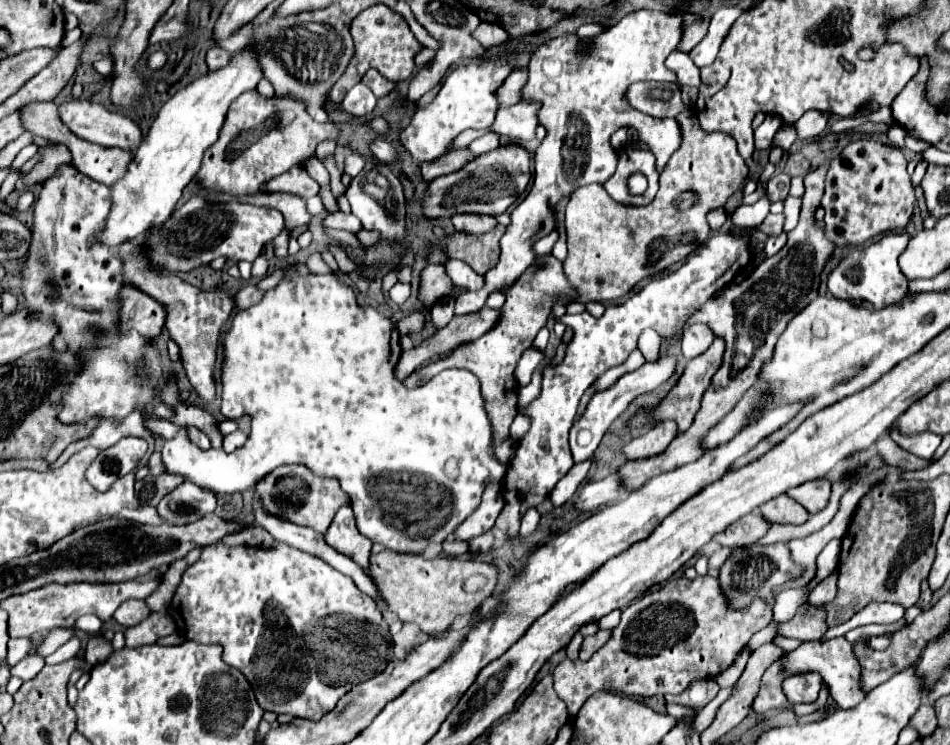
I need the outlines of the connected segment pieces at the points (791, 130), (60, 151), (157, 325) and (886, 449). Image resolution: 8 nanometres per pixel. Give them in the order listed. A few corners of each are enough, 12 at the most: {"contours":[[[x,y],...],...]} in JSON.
{"contours":[[[783,125],[777,139],[779,147],[789,149],[797,139],[793,125]],[[65,145],[43,147],[43,159],[25,175],[35,185],[61,163],[71,163]],[[127,285],[121,291],[121,331],[155,339],[165,307]],[[889,435],[877,439],[887,465],[901,471],[925,469],[929,459],[909,455]]]}

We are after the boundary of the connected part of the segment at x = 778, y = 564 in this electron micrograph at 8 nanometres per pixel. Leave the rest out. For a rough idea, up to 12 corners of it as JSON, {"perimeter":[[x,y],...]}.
{"perimeter":[[787,543],[733,549],[719,569],[729,607],[775,589],[803,567]]}

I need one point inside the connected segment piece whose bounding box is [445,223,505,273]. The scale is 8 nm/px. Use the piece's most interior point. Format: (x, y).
(480, 251)

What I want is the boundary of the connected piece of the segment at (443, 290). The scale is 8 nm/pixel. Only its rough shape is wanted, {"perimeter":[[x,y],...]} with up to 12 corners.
{"perimeter":[[443,263],[427,265],[419,277],[417,299],[431,309],[455,295]]}

